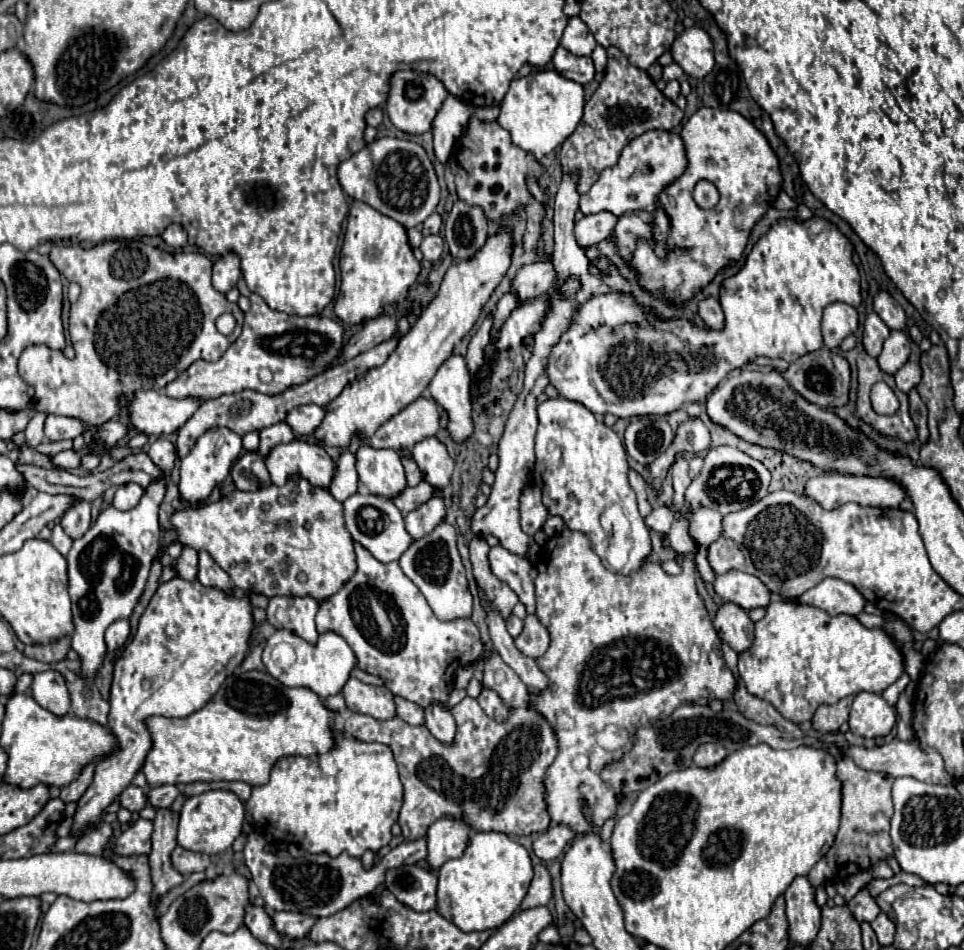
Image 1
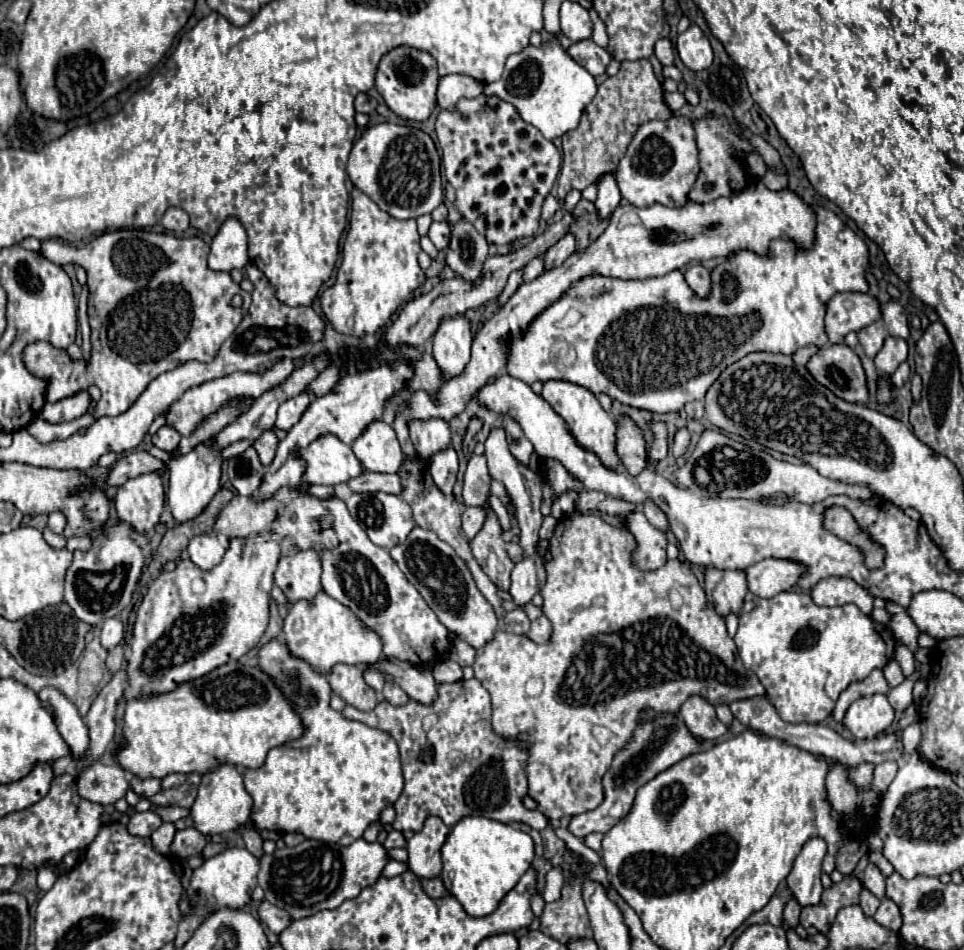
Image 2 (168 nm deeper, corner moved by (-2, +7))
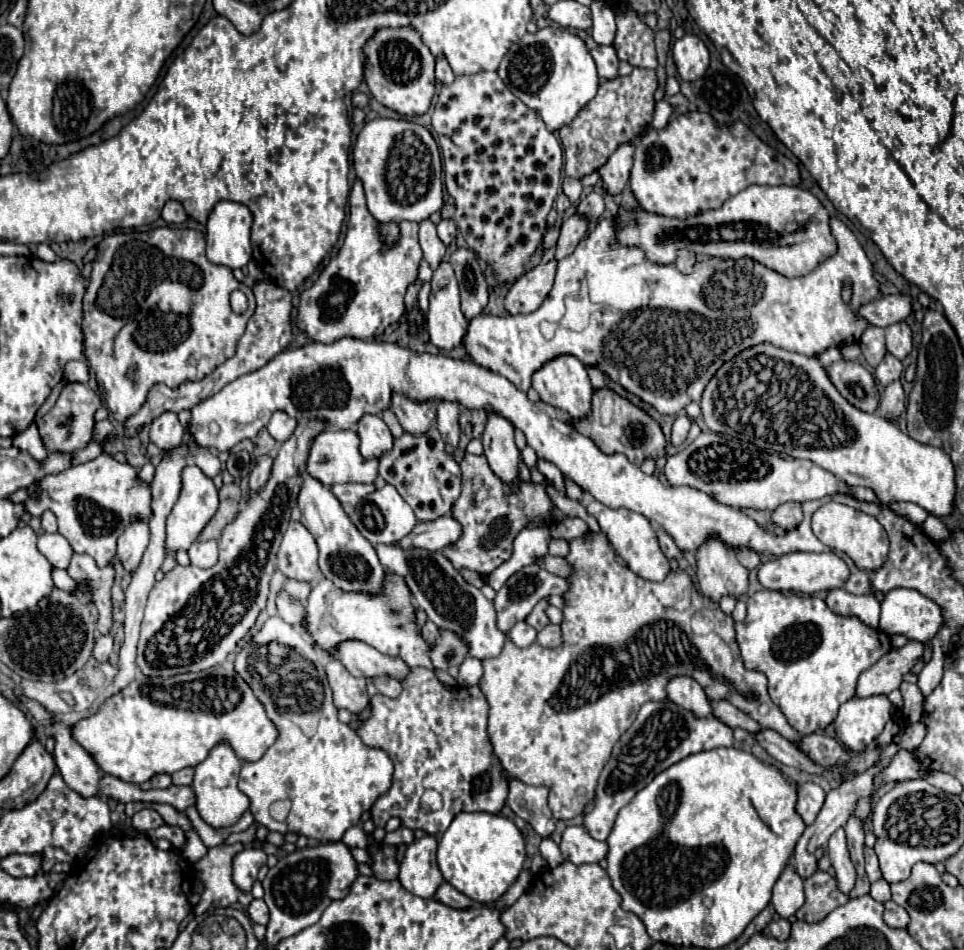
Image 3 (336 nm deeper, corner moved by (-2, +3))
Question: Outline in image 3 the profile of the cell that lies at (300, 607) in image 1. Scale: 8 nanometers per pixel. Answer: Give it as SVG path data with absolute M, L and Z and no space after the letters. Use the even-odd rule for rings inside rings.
M292 521L278 551L278 571L288 579L314 583L318 579L318 547L302 523Z

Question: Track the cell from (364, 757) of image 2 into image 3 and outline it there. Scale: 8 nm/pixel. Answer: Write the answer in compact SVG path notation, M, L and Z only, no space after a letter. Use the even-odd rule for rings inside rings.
M268 619L262 631L256 633L252 641L242 647L236 657L236 671L244 677L244 681L248 681L248 685L252 685L256 697L260 697L262 705L266 707L268 717L272 717L278 727L278 739L264 753L264 757L254 763L244 763L240 771L238 787L250 799L254 821L258 825L264 825L268 831L282 833L282 823L270 817L270 805L278 799L292 799L292 809L286 819L286 831L304 835L310 841L318 843L340 841L350 827L362 823L362 813L370 811L376 799L388 793L388 789L392 787L394 763L390 755L384 749L364 745L356 731L352 731L346 723L340 723L318 651L302 633L286 625L282 619Z

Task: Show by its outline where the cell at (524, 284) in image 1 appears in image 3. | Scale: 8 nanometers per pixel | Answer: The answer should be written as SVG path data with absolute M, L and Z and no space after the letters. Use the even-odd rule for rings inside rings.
M578 215L568 217L560 229L560 237L556 243L556 261L568 257L586 233L588 233L588 223L582 217Z

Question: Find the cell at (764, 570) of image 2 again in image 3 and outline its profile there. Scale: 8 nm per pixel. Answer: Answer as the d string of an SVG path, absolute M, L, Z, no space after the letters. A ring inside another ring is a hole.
M788 553L768 563L762 563L758 569L758 581L764 589L770 591L794 591L794 593L818 593L842 587L848 579L848 567L836 553Z

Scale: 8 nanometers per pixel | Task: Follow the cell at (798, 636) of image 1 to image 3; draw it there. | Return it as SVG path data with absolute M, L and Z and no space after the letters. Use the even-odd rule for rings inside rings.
M758 591L748 597L748 615L742 623L736 623L736 641L744 667L766 675L770 699L780 707L790 727L794 727L800 735L810 735L826 729L836 719L840 705L854 697L860 673L870 669L892 649L888 633L864 625L858 617L836 615L818 597L802 597L796 593L776 591Z

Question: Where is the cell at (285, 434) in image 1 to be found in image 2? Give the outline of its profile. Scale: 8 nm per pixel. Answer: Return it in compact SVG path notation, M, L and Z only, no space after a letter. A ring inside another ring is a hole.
M266 431L266 433L262 433L262 437L252 447L256 449L256 453L260 457L260 463L264 467L268 467L272 463L272 459L274 459L274 453L276 453L276 447L278 447L278 439L276 439L274 431Z

